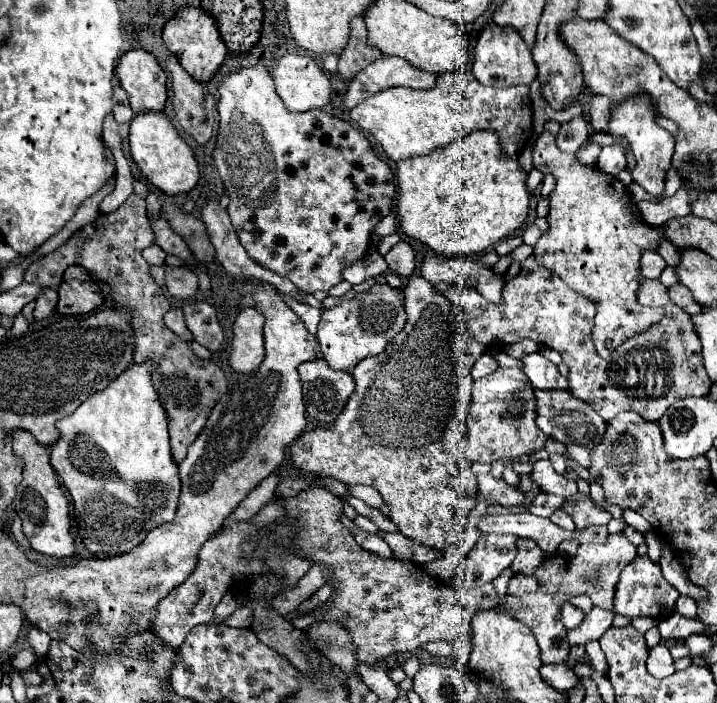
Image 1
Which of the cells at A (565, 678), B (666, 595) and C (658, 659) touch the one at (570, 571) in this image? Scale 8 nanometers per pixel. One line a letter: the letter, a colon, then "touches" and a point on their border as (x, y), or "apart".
A: touches (554, 662)
B: touches (618, 580)
C: apart

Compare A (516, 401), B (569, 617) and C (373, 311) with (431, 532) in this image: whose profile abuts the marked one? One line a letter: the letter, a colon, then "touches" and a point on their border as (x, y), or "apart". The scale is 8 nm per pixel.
A: touches (470, 392)
B: apart
C: touches (393, 337)

